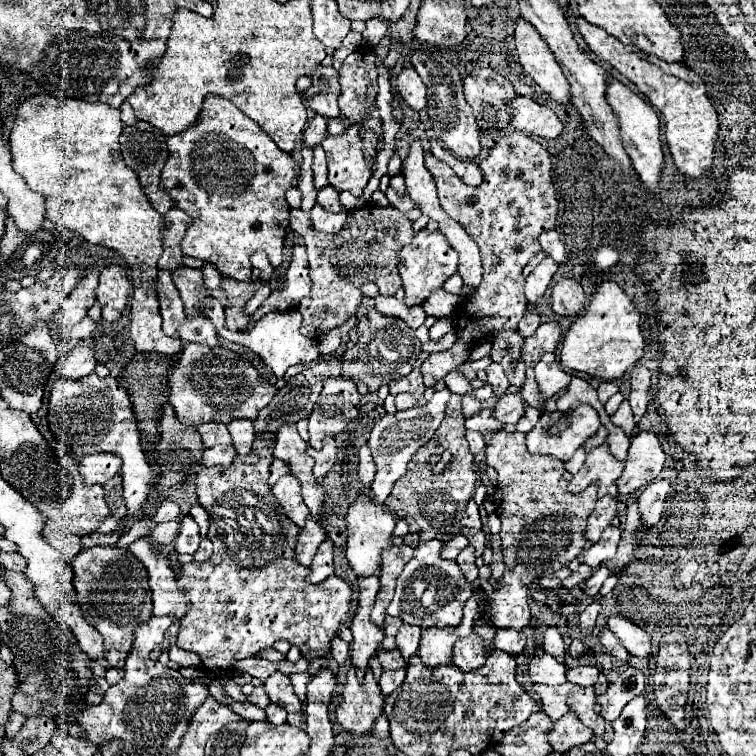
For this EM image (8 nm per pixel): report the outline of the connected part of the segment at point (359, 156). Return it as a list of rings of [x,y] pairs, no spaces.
[[[359,124],[349,126],[347,132],[339,136],[327,136],[321,146],[327,154],[329,184],[339,192],[349,190],[351,194],[361,196],[371,178],[371,170],[363,156]]]

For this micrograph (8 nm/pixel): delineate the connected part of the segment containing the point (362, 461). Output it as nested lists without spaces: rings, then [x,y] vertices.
[[[365,444],[361,450],[359,450],[359,480],[369,486],[373,482],[373,476],[375,476],[375,462],[368,444]]]

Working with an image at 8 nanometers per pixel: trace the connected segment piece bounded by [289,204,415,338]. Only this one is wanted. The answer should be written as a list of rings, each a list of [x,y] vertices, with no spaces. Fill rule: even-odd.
[[[367,204],[359,210],[347,212],[345,226],[337,234],[323,234],[311,230],[309,214],[303,210],[291,210],[289,228],[303,238],[303,244],[311,262],[311,280],[313,288],[307,298],[299,304],[299,314],[303,316],[301,332],[305,336],[321,336],[337,328],[351,316],[355,316],[361,302],[361,286],[365,282],[375,282],[383,296],[393,296],[401,288],[401,276],[397,272],[397,254],[399,250],[413,240],[415,233],[407,220],[393,206],[379,208]]]

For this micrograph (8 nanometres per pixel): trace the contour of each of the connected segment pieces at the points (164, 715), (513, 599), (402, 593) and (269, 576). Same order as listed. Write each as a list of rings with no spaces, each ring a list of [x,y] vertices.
[[[153,614],[147,624],[137,628],[133,648],[125,660],[123,680],[109,688],[105,694],[107,698],[101,704],[89,706],[77,716],[77,724],[85,732],[85,740],[99,746],[105,740],[119,738],[133,742],[151,754],[171,754],[179,746],[195,708],[199,708],[199,704],[207,698],[207,688],[199,684],[185,684],[187,680],[177,670],[149,658],[151,650],[163,642],[163,634],[173,622],[175,620],[171,620],[171,616]]]
[[[495,432],[491,442],[485,448],[485,462],[487,466],[495,468],[499,474],[497,486],[495,486],[495,514],[501,518],[501,548],[503,548],[503,558],[505,558],[505,574],[501,576],[501,590],[489,594],[485,598],[485,612],[493,620],[497,628],[515,628],[523,630],[529,626],[531,612],[529,612],[529,586],[545,576],[551,574],[573,558],[579,558],[585,550],[585,524],[587,516],[593,512],[595,502],[597,502],[597,486],[589,486],[587,492],[583,494],[567,494],[567,482],[571,480],[571,474],[565,470],[563,462],[551,458],[551,456],[535,456],[529,454],[525,448],[525,434],[521,432]]]
[[[419,542],[415,548],[415,556],[407,562],[401,576],[397,578],[395,598],[387,608],[389,616],[397,616],[407,624],[415,624],[421,628],[455,628],[461,624],[461,610],[463,604],[471,598],[473,586],[465,582],[465,576],[455,560],[441,558],[443,542]]]
[[[259,436],[255,438],[247,456],[237,454],[229,468],[203,468],[195,480],[195,494],[199,504],[209,512],[209,540],[213,542],[213,556],[211,560],[197,566],[181,566],[183,574],[179,578],[179,588],[187,592],[191,608],[179,622],[177,646],[201,656],[201,668],[207,672],[227,672],[233,668],[233,662],[251,658],[259,650],[273,646],[277,640],[289,640],[307,660],[319,658],[329,652],[329,644],[337,636],[339,624],[347,622],[353,594],[351,586],[337,576],[331,576],[323,584],[309,584],[305,580],[309,568],[295,560],[293,548],[297,544],[299,528],[287,520],[267,482],[269,466],[273,462],[271,452],[271,438],[267,440],[265,436]]]

